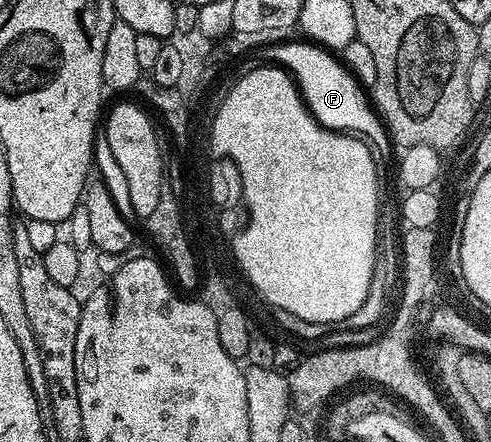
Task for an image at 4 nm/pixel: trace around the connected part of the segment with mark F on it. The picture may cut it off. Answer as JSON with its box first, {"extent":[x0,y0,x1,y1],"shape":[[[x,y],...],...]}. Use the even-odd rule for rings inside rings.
{"extent":[251,42,391,150],"shape":[[[309,42],[304,43],[278,43],[276,46],[256,49],[251,56],[254,60],[251,70],[253,72],[281,72],[281,76],[289,80],[289,88],[293,88],[293,96],[297,96],[297,104],[301,104],[301,112],[305,112],[305,116],[313,120],[313,128],[317,128],[317,132],[325,132],[325,134],[329,132],[334,138],[343,138],[347,130],[359,128],[371,134],[379,142],[381,150],[391,150],[390,137],[378,113],[371,107],[366,93],[353,79],[349,69],[336,55],[330,54],[326,49]]]}

